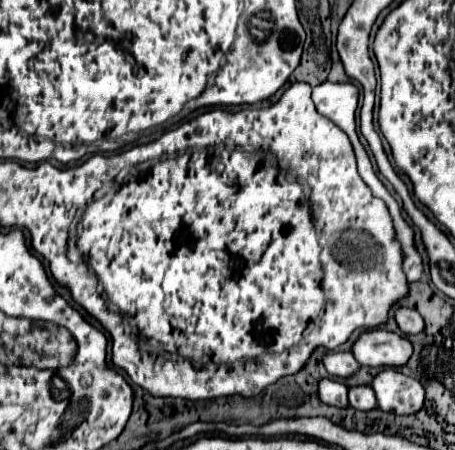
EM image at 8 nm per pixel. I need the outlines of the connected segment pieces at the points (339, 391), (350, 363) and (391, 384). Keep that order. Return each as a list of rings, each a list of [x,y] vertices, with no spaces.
[[[321,380],[319,382],[319,398],[335,408],[347,408],[349,400],[347,400],[347,386],[343,382],[337,380]]]
[[[329,352],[329,354],[325,354],[323,364],[325,364],[327,372],[337,378],[349,378],[355,372],[359,372],[359,368],[361,368],[361,364],[349,352]]]
[[[387,368],[375,376],[373,390],[379,408],[383,412],[399,416],[409,416],[419,412],[425,402],[423,384],[401,372],[395,372],[393,368]]]

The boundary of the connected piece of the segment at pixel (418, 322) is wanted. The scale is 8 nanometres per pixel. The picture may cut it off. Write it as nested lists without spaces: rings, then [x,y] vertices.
[[[399,308],[395,312],[395,320],[399,324],[399,328],[405,332],[405,334],[421,334],[425,330],[425,322],[423,318],[419,316],[417,310],[411,310],[411,308]]]

